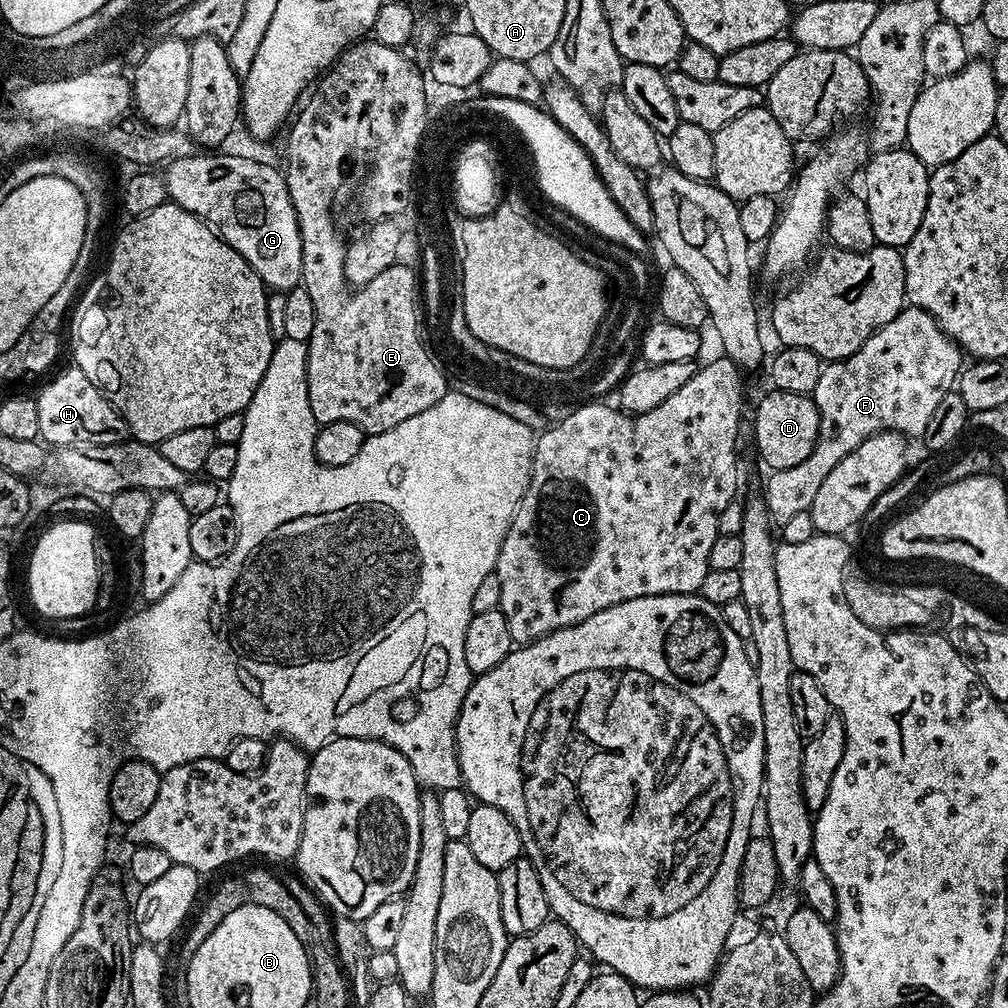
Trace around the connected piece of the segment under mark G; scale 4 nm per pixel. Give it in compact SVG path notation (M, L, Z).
M193 154L169 160L163 169L168 200L218 230L269 289L288 293L301 283L302 234L283 171L252 156Z

